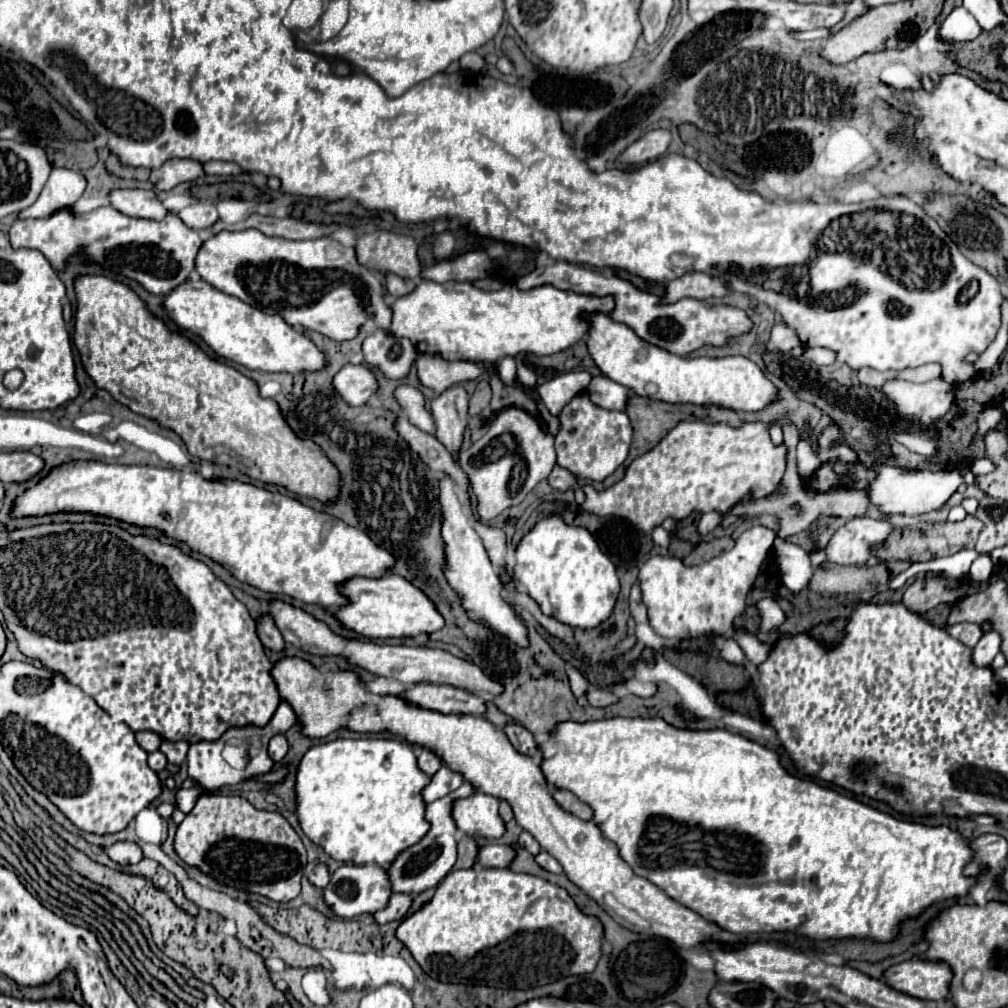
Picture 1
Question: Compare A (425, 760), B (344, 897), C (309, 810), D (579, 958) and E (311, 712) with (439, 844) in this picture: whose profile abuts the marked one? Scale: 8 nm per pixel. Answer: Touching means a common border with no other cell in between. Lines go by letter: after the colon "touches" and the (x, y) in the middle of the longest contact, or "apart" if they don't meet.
A: apart
B: touches (389, 879)
C: touches (419, 839)
D: touches (444, 878)
E: touches (471, 784)

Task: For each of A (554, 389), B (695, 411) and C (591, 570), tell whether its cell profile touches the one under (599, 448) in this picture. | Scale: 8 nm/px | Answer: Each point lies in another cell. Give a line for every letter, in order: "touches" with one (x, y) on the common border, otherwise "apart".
A: touches (569, 401)
B: touches (628, 448)
C: apart

